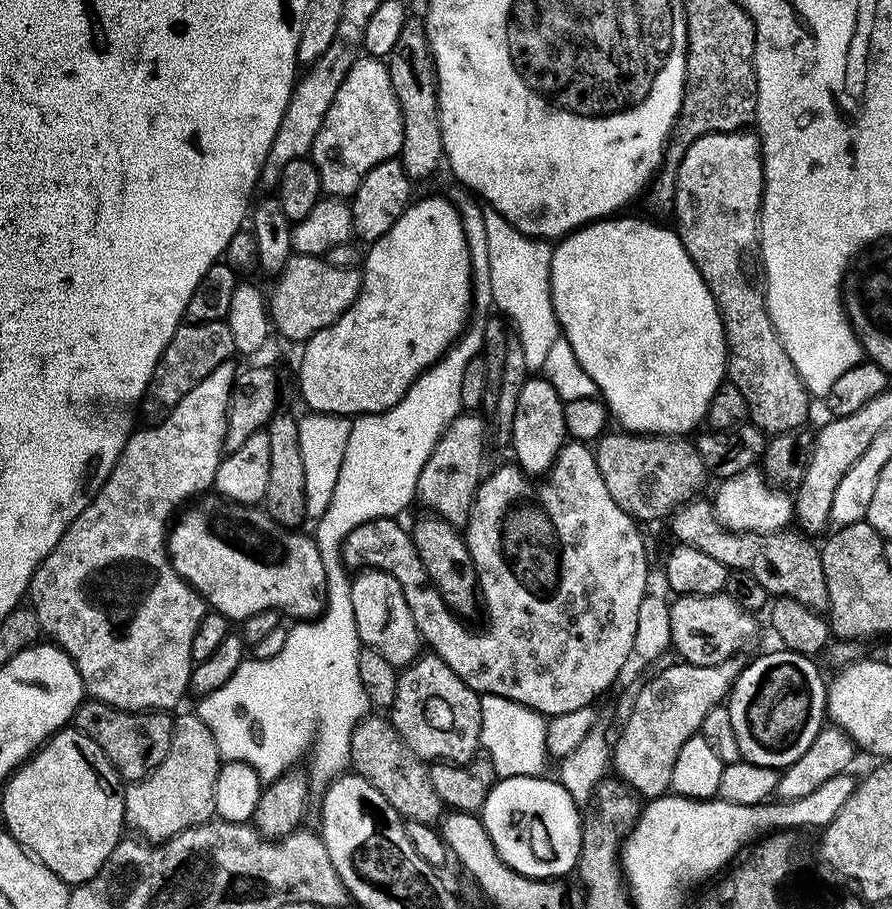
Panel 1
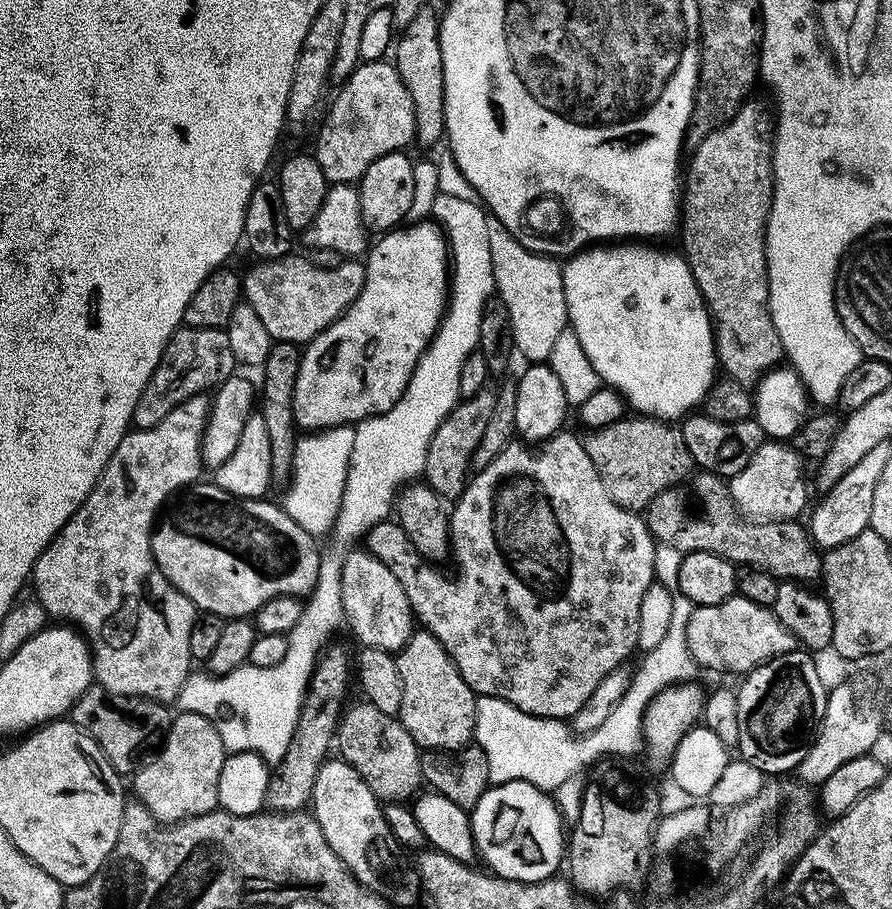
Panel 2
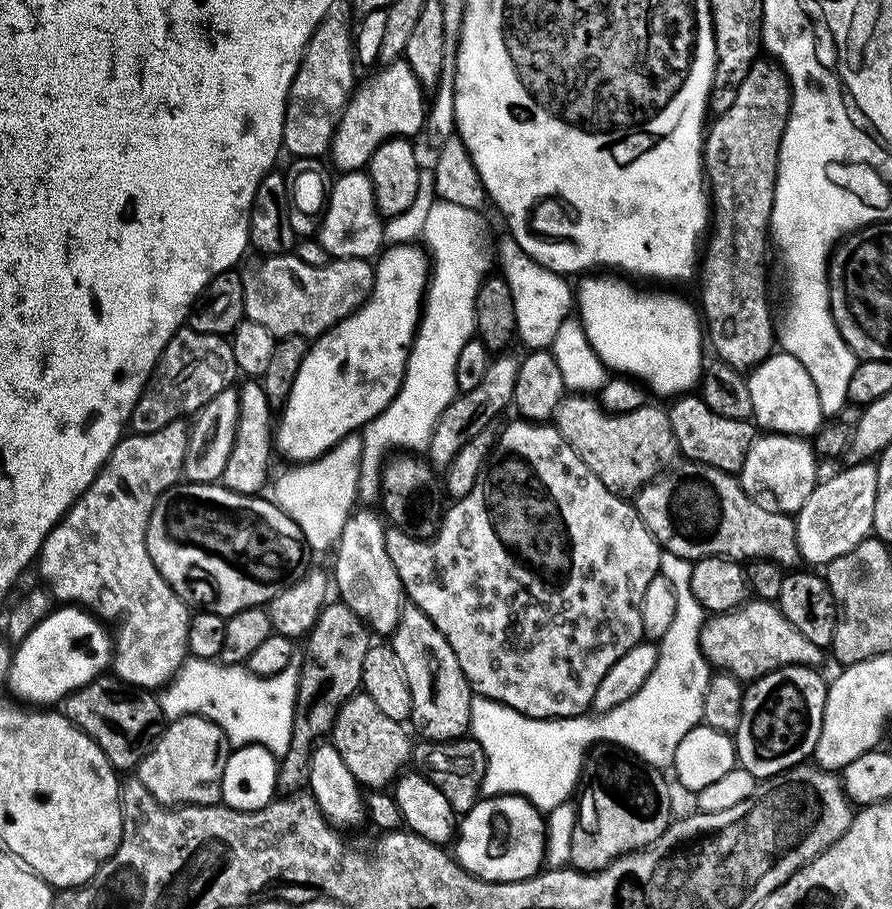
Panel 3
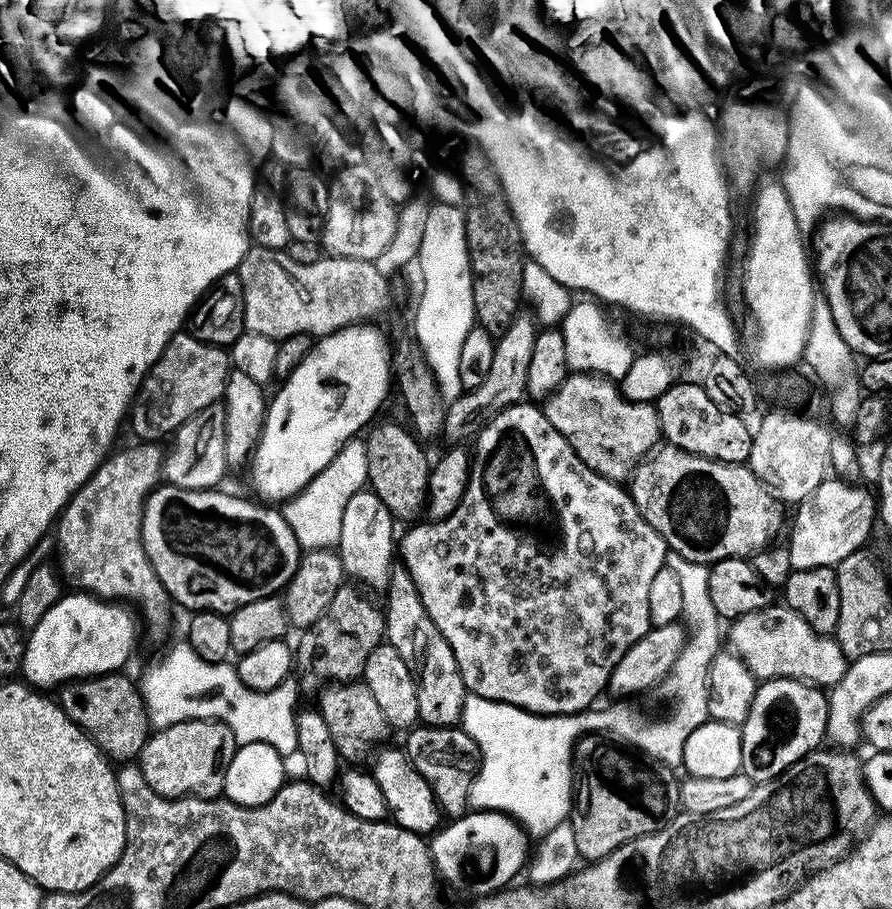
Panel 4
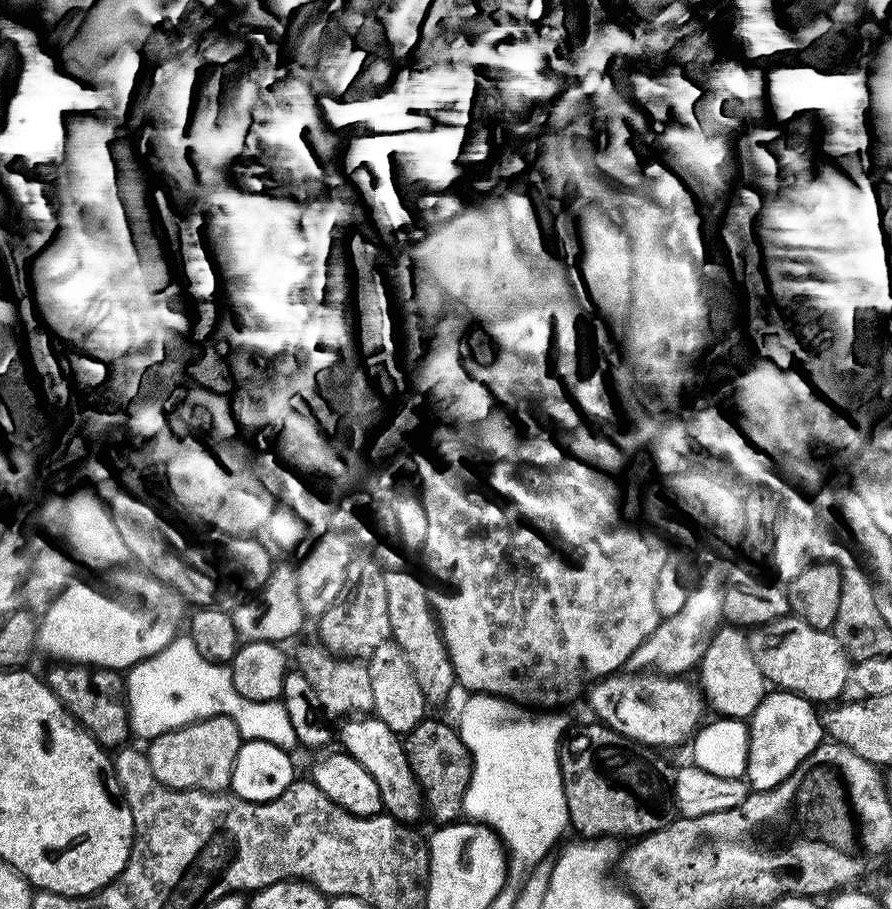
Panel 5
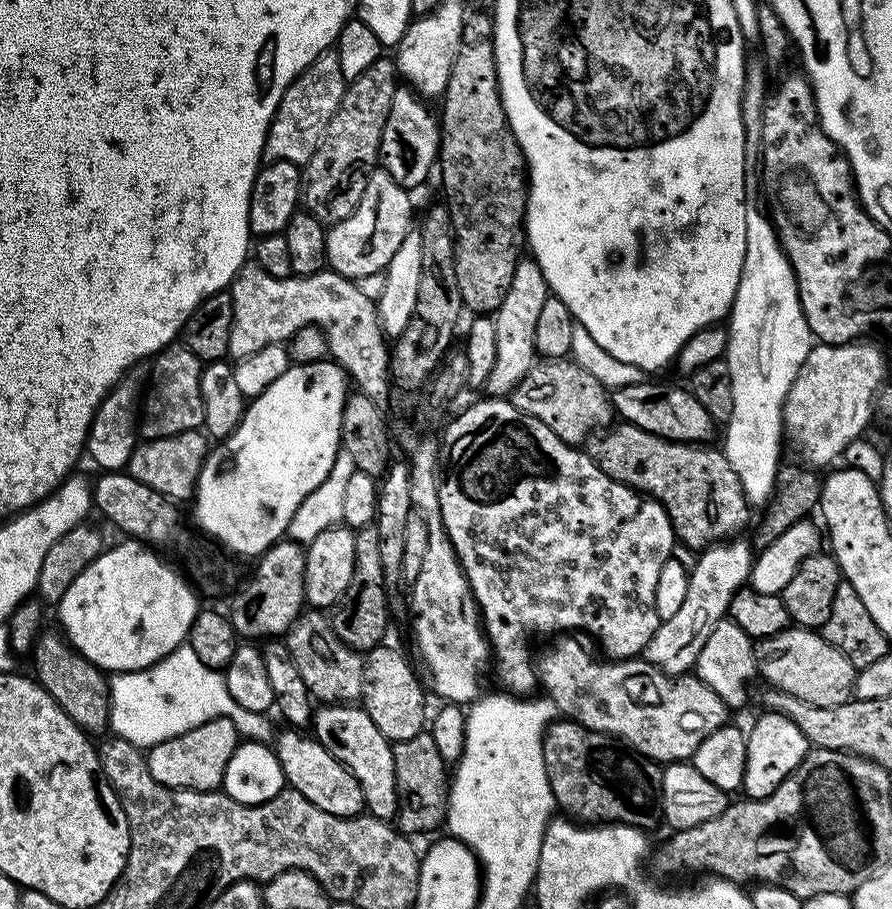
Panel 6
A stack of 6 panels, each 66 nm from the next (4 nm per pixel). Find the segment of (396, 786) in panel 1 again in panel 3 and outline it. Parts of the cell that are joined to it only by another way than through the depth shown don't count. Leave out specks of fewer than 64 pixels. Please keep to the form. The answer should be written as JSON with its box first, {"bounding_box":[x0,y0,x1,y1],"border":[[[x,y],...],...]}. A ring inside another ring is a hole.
{"bounding_box":[330,692,414,790],"border":[[[357,692],[339,708],[330,742],[342,754],[342,762],[346,762],[360,785],[368,790],[384,790],[405,771],[412,758],[414,740],[408,737],[409,729],[404,727],[401,721],[387,717],[369,695]]]}

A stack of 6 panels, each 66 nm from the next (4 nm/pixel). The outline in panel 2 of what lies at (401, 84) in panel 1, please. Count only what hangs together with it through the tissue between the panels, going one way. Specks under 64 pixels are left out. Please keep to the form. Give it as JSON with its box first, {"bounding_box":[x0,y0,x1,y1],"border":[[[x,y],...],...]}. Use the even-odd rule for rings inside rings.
{"bounding_box":[394,6,445,144],"border":[[[425,6],[411,19],[410,24],[402,29],[394,44],[394,63],[406,90],[410,94],[410,102],[414,102],[414,118],[416,119],[416,140],[424,144],[436,144],[445,139],[444,135],[444,71],[442,70],[442,46],[440,45],[440,16]]]}

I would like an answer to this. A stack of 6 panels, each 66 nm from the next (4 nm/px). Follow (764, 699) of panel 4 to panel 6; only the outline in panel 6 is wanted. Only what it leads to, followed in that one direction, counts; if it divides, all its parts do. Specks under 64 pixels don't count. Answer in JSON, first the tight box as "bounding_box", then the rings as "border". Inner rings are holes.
{"bounding_box":[742,711,810,800],"border":[[[765,711],[765,716],[756,720],[752,729],[747,729],[746,770],[742,792],[745,797],[765,800],[775,788],[798,767],[810,751],[808,739],[794,726],[790,717],[773,711]]]}

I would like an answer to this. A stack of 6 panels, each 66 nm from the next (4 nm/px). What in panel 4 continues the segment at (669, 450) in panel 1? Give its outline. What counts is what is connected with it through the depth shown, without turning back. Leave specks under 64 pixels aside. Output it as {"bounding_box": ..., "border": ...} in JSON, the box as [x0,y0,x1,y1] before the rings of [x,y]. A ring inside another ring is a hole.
{"bounding_box":[542,372,661,482],"border":[[[572,372],[568,374],[551,396],[543,401],[542,407],[550,426],[570,442],[574,454],[586,462],[602,478],[624,482],[636,471],[641,460],[661,443],[660,419],[655,403],[630,402],[620,392],[619,387],[605,375],[595,372]]]}

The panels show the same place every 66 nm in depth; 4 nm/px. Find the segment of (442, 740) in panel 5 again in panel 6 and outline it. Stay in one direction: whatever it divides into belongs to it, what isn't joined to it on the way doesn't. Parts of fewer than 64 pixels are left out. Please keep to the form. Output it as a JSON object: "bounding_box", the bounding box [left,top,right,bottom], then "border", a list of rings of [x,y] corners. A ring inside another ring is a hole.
{"bounding_box":[392,730,450,838],"border":[[[425,730],[414,734],[414,738],[395,741],[392,744],[392,757],[398,797],[395,827],[409,838],[415,837],[415,832],[432,832],[439,824],[441,827],[448,815],[450,768],[439,753],[431,731]]]}

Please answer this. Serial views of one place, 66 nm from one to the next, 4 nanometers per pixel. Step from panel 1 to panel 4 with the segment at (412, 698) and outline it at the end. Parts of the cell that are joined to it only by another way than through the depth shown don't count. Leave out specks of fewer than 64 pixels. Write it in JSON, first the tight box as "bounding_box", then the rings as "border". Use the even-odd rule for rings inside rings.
{"bounding_box":[383,566,466,728],"border":[[[402,566],[393,567],[392,577],[386,589],[388,595],[388,605],[383,605],[384,630],[387,643],[402,654],[402,659],[406,661],[406,666],[410,666],[412,677],[416,679],[418,686],[418,714],[420,720],[425,725],[434,728],[446,728],[455,725],[464,714],[464,697],[466,689],[462,682],[462,674],[458,670],[458,662],[454,662],[454,650],[442,638],[438,626],[430,622],[430,614],[426,614],[426,606],[422,606],[422,598],[418,598],[418,586],[414,586],[414,578]]]}

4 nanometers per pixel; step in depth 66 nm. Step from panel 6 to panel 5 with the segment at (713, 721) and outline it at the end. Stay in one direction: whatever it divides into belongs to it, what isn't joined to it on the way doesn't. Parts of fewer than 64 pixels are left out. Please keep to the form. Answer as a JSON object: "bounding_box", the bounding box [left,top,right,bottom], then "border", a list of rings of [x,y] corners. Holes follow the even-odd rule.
{"bounding_box":[588,670,706,749],"border":[[[628,670],[623,674],[606,676],[597,679],[593,683],[596,685],[589,690],[588,708],[599,723],[645,749],[672,748],[684,739],[685,743],[701,727],[700,715],[706,711],[701,693],[684,680],[651,671]]]}

